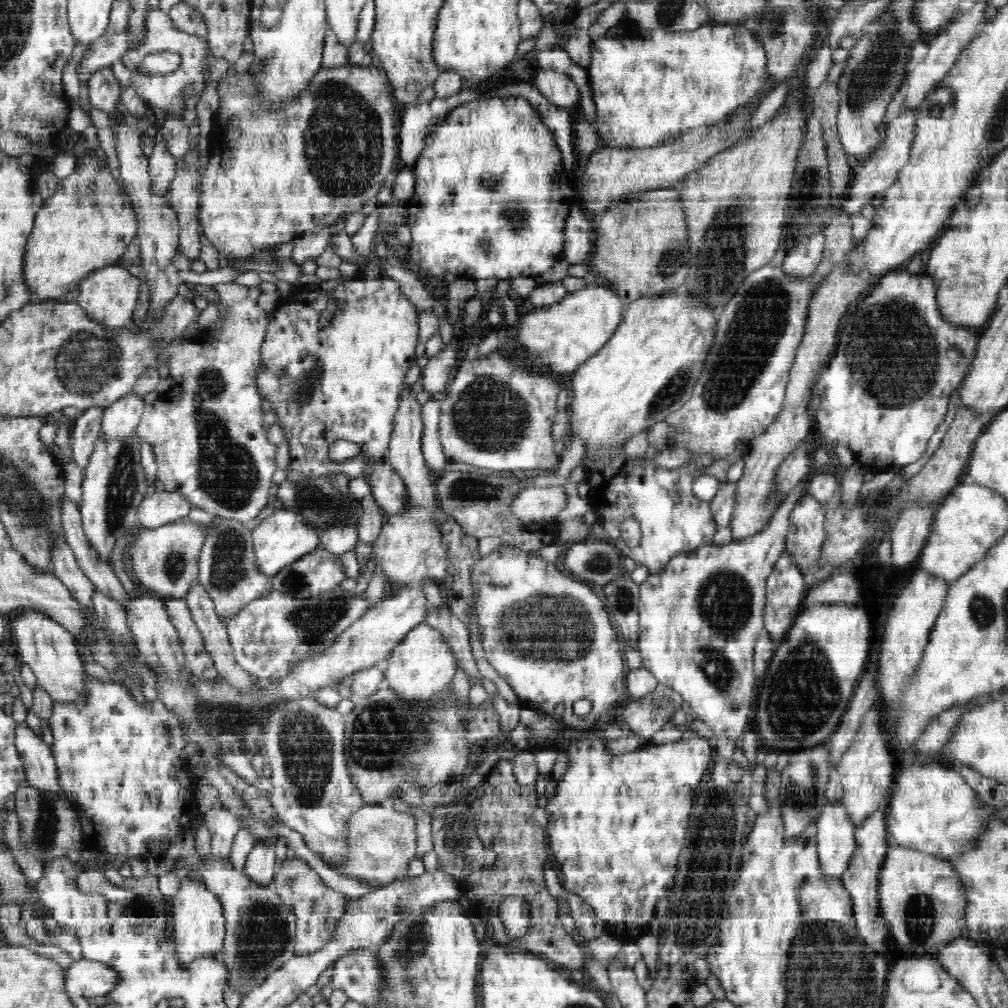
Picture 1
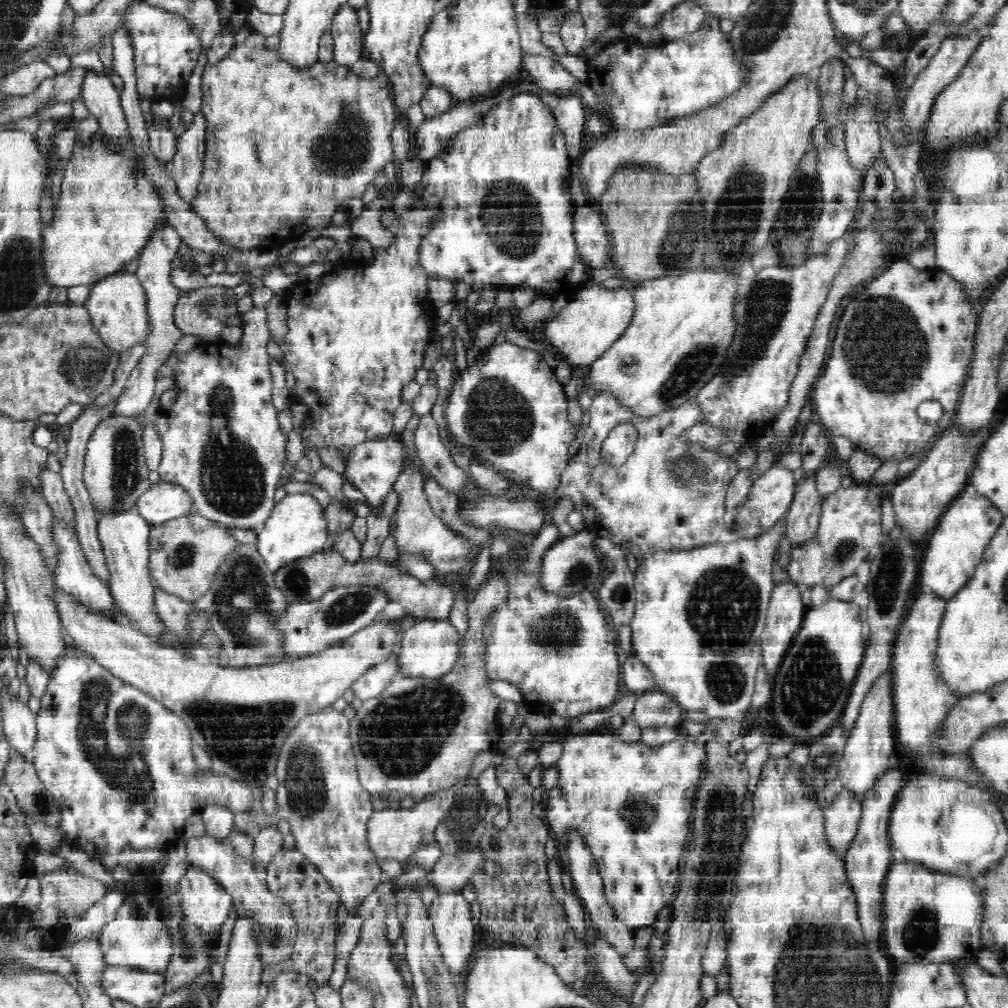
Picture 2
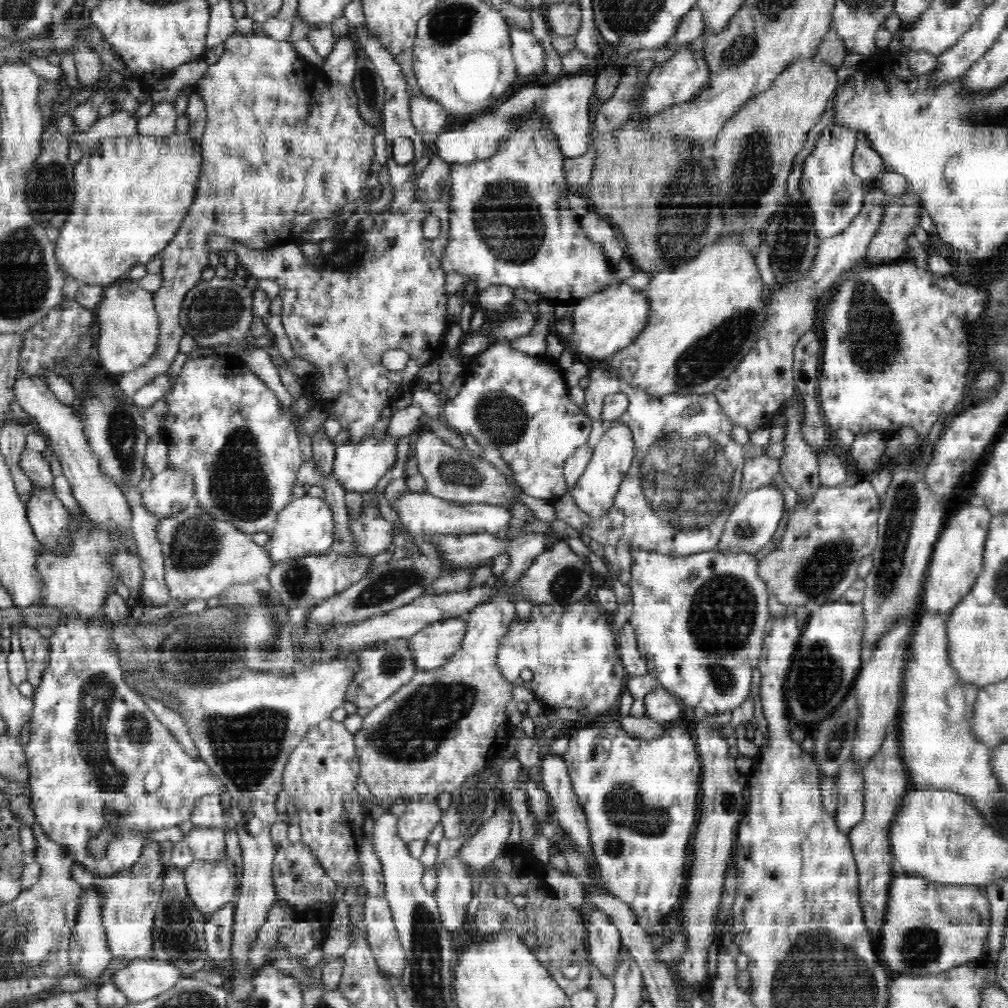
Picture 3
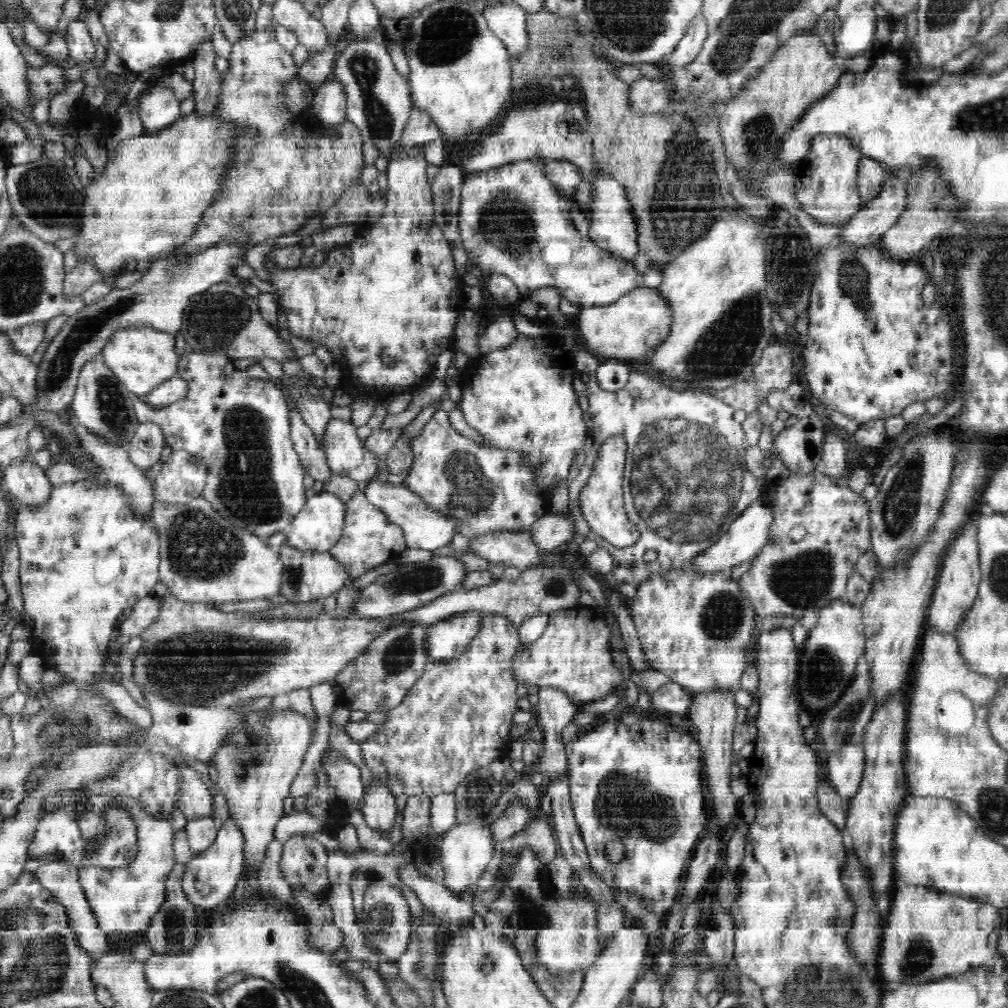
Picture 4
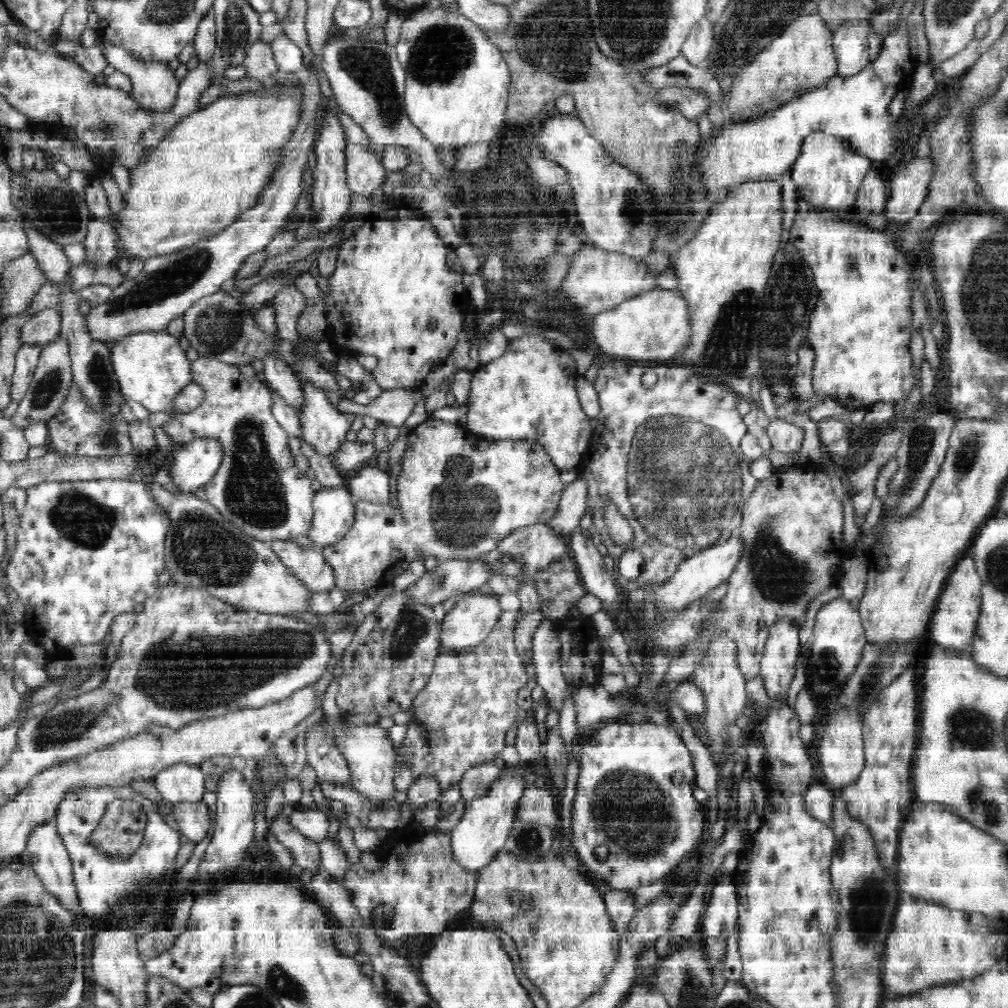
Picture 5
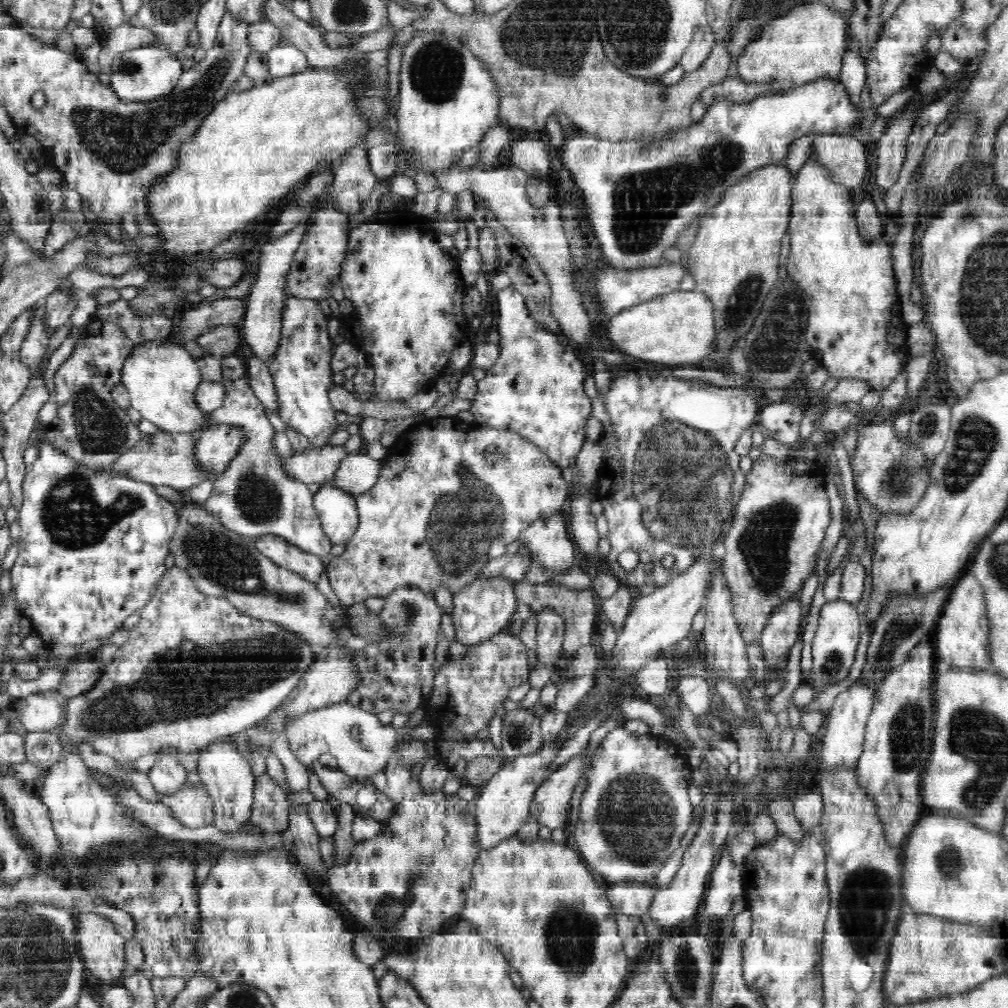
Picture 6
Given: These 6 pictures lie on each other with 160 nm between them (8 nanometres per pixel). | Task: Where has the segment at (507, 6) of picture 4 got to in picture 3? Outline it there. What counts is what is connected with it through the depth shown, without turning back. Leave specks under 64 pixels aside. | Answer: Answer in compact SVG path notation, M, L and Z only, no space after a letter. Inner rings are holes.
M509 25L509 28L512 58L516 63L517 74L526 76L546 71L544 49L532 31L522 29L520 25Z

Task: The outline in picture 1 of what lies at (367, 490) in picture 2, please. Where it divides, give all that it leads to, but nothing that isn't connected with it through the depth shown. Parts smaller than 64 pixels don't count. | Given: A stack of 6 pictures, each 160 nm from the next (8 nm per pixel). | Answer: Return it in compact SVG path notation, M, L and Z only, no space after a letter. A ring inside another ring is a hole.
M383 460L372 463L363 472L363 476L369 480L372 496L385 514L406 514L409 504L406 501L406 488L393 467Z

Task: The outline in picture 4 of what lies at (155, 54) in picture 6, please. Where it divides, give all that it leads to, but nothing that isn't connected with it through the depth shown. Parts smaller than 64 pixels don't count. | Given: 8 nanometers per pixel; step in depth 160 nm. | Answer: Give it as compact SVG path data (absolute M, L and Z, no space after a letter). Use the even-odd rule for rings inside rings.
M165 81L151 85L145 95L140 94L139 100L138 114L147 134L170 126L181 117L181 102Z

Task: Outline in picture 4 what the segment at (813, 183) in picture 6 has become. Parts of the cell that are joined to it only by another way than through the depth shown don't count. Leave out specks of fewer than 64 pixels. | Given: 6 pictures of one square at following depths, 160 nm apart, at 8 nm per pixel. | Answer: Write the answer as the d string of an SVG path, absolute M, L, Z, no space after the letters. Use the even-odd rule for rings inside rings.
M834 241L820 252L821 255L816 259L815 263L815 283L812 287L812 298L808 311L808 335L802 351L804 371L806 373L804 377L815 398L820 398L831 416L835 416L836 412L844 413L850 419L862 424L862 422L868 422L869 420L887 420L890 416L899 415L912 402L924 402L924 400L934 396L944 396L952 388L952 378L954 378L954 374L952 374L954 334L952 334L948 312L940 304L939 294L938 302L932 303L932 306L924 306L924 302L922 302L922 288L924 288L927 280L926 270L920 272L920 266L914 264L918 260L912 262L896 261L896 259L886 256L879 243L872 243L868 247L858 247L852 243Z

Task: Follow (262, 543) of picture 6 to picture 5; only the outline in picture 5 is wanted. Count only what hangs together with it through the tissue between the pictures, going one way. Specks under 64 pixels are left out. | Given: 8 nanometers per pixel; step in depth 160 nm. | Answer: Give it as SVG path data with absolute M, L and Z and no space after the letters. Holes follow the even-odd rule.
M271 541L271 549L312 593L327 594L336 586L335 571L321 549L303 548L294 541Z

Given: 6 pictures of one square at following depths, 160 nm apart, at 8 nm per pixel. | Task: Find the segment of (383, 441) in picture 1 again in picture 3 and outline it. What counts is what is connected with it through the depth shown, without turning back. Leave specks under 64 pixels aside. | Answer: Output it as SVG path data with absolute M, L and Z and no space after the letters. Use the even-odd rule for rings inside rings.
M366 23L358 25L353 33L361 53L366 55L377 68L378 74L382 77L384 87L386 87L386 105L384 108L383 129L388 148L392 148L392 140L404 136L410 138L414 144L414 156L410 163L400 165L390 156L387 166L390 174L390 186L392 186L392 200L380 213L375 215L374 226L364 233L366 242L366 254L376 260L376 266L362 266L354 276L346 276L346 268L334 268L336 266L336 256L332 256L332 266L325 265L317 270L313 260L306 259L300 252L297 242L290 243L271 251L247 250L247 246L235 239L226 236L212 234L208 238L208 249L217 252L218 250L232 250L238 258L238 262L256 279L275 280L281 291L282 298L282 323L286 329L286 335L292 343L294 353L301 359L308 360L316 366L316 376L312 388L318 390L317 407L326 408L328 412L334 412L342 420L342 429L348 429L352 434L352 441L362 441L362 436L372 437L372 426L376 424L382 406L390 404L392 398L400 394L402 386L416 387L418 373L424 366L429 364L436 348L443 347L442 339L444 329L449 323L447 302L448 295L444 289L444 282L447 274L442 265L441 257L444 256L445 248L449 238L449 204L444 202L422 202L416 197L416 181L414 176L415 162L423 155L427 155L427 145L422 141L421 135L416 132L410 115L410 94L408 85L401 74L400 63L392 58L384 47L380 46L380 39L372 38ZM428 216L435 216L440 220L440 232L437 237L426 237L423 234L425 222ZM388 350L404 350L410 361L404 370L400 372L390 372L382 367L381 357Z

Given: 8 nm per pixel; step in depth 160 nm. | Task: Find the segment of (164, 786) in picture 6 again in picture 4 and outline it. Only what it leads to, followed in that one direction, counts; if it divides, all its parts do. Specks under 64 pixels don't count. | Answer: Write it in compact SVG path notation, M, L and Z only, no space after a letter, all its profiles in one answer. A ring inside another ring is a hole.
M182 765L182 780L180 780L180 811L187 821L208 818L213 811L214 796L204 784L204 780L196 770Z

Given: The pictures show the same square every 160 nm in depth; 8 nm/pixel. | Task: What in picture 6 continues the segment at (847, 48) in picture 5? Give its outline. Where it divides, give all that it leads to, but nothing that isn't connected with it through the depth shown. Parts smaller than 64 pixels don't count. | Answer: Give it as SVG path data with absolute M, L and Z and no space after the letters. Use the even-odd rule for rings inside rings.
M848 44L848 52L846 58L843 58L842 70L840 70L839 80L848 89L852 96L852 105L856 105L856 109L864 109L862 106L862 98L860 92L866 84L866 65L862 64L860 54L858 54L858 44Z

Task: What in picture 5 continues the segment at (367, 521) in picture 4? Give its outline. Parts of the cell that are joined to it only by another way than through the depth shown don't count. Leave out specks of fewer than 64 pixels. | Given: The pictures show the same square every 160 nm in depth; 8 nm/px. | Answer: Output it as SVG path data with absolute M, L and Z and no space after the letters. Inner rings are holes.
M428 417L424 422L411 429L408 433L407 450L404 454L402 469L397 477L398 506L395 508L391 503L371 503L354 498L355 518L352 528L347 532L344 539L322 549L327 563L334 568L336 580L335 587L346 593L362 594L379 585L392 584L394 578L396 578L398 574L402 574L418 556L423 556L423 558L426 558L426 556L435 556L437 560L478 561L478 558L480 558L482 554L498 549L498 542L500 542L504 536L508 536L511 532L522 527L546 523L556 514L561 494L565 489L560 479L560 473L561 470L554 466L552 459L548 457L544 448L534 440L488 440L474 434L466 427Z

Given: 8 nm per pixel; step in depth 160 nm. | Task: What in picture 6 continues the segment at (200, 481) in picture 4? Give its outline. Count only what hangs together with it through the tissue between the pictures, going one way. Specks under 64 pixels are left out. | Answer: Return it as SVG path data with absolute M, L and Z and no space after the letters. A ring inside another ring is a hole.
M225 424L206 427L200 431L200 439L195 443L197 466L202 471L210 471L219 476L235 460L244 444L244 431L236 427Z

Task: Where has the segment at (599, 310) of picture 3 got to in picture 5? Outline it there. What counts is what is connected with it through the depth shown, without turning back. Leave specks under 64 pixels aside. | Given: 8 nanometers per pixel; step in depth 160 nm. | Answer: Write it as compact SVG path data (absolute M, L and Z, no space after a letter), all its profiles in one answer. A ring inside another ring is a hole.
M654 289L596 315L596 340L604 353L638 360L670 360L685 350L690 340L689 303L680 292Z

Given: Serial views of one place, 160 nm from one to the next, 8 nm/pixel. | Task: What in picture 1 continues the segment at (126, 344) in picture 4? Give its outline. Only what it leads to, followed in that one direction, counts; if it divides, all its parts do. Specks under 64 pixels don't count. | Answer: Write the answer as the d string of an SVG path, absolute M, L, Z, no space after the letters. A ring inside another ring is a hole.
M121 263L104 266L92 270L84 280L80 280L80 284L77 285L80 290L78 304L92 321L120 332L121 329L127 328L128 324L133 324L134 310L138 304L142 283L139 277L133 276L128 267Z

